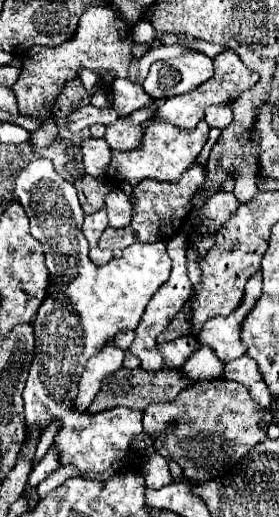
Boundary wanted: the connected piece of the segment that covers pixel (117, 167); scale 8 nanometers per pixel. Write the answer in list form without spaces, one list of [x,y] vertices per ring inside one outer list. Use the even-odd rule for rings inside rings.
[[[152,117],[148,121],[146,135],[138,149],[126,151],[126,153],[112,151],[112,163],[110,163],[108,175],[116,181],[128,179],[132,185],[138,185],[146,177],[154,177],[158,181],[176,181],[196,161],[198,151],[208,141],[208,131],[210,131],[210,127],[206,121],[200,121],[198,127],[192,131],[184,131],[180,127],[172,127],[170,123],[166,123],[158,117]]]

